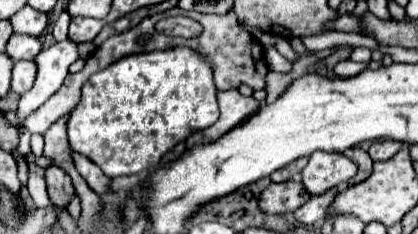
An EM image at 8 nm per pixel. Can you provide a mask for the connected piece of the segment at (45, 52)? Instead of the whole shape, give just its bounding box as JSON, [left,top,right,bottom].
[17,40,77,124]

